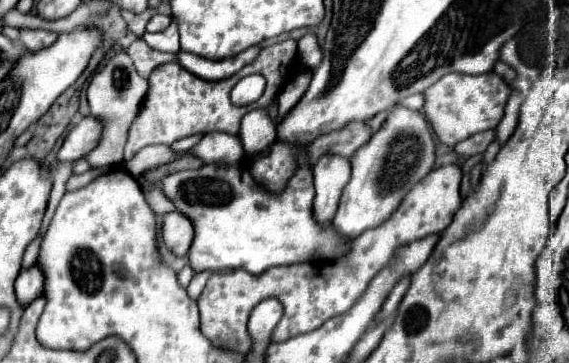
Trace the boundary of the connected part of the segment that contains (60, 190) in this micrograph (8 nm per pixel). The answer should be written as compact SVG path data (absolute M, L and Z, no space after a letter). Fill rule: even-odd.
M59 163L57 165L57 171L53 175L53 191L51 191L51 197L49 197L49 205L47 205L47 211L45 211L45 219L43 219L43 225L41 225L41 231L39 231L39 237L45 235L47 231L47 225L61 201L61 197L65 195L65 181L71 177L73 173L73 163Z

